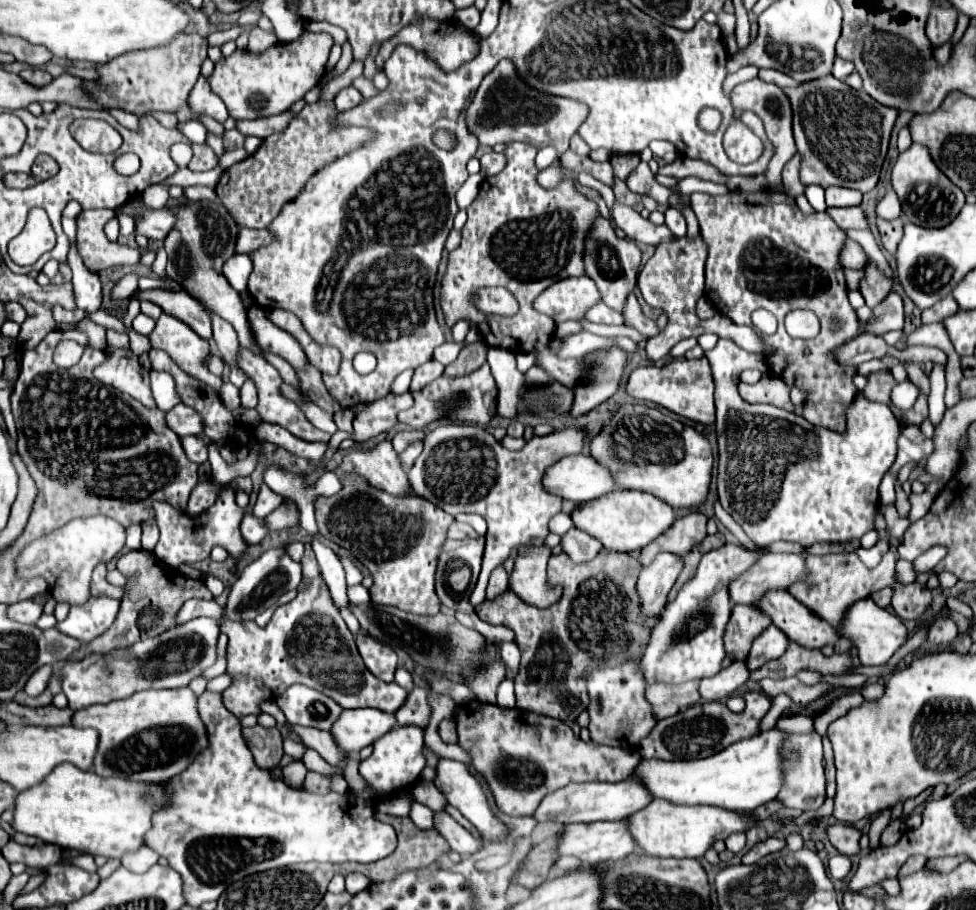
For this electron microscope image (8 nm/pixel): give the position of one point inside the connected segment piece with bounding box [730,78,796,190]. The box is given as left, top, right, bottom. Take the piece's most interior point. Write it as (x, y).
(768, 101)

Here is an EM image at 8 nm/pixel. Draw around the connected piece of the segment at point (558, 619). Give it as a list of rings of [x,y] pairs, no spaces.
[[[600,550],[590,564],[570,564],[562,554],[552,556],[552,560],[560,566],[554,570],[564,578],[558,582],[562,586],[560,602],[540,610],[506,590],[496,600],[484,600],[476,614],[488,624],[512,628],[516,644],[522,652],[528,652],[528,660],[520,662],[520,672],[514,678],[516,706],[562,722],[574,722],[588,708],[586,674],[642,656],[660,616],[650,624],[646,622],[646,626],[640,618],[640,596],[636,592],[640,566],[634,556]]]

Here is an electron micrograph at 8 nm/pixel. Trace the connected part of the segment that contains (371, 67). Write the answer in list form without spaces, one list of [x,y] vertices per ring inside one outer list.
[[[380,43],[373,45],[370,55],[366,58],[366,62],[364,62],[364,64],[366,64],[366,66],[364,66],[364,76],[366,76],[366,78],[372,78],[372,76],[376,74],[376,64],[374,61],[380,45]]]

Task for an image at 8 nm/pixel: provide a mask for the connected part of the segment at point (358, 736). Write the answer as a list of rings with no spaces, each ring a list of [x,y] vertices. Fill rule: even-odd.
[[[374,708],[342,710],[340,718],[332,724],[330,734],[344,752],[358,756],[364,746],[374,744],[380,736],[384,736],[384,732],[390,732],[394,726],[396,724],[392,714]]]

